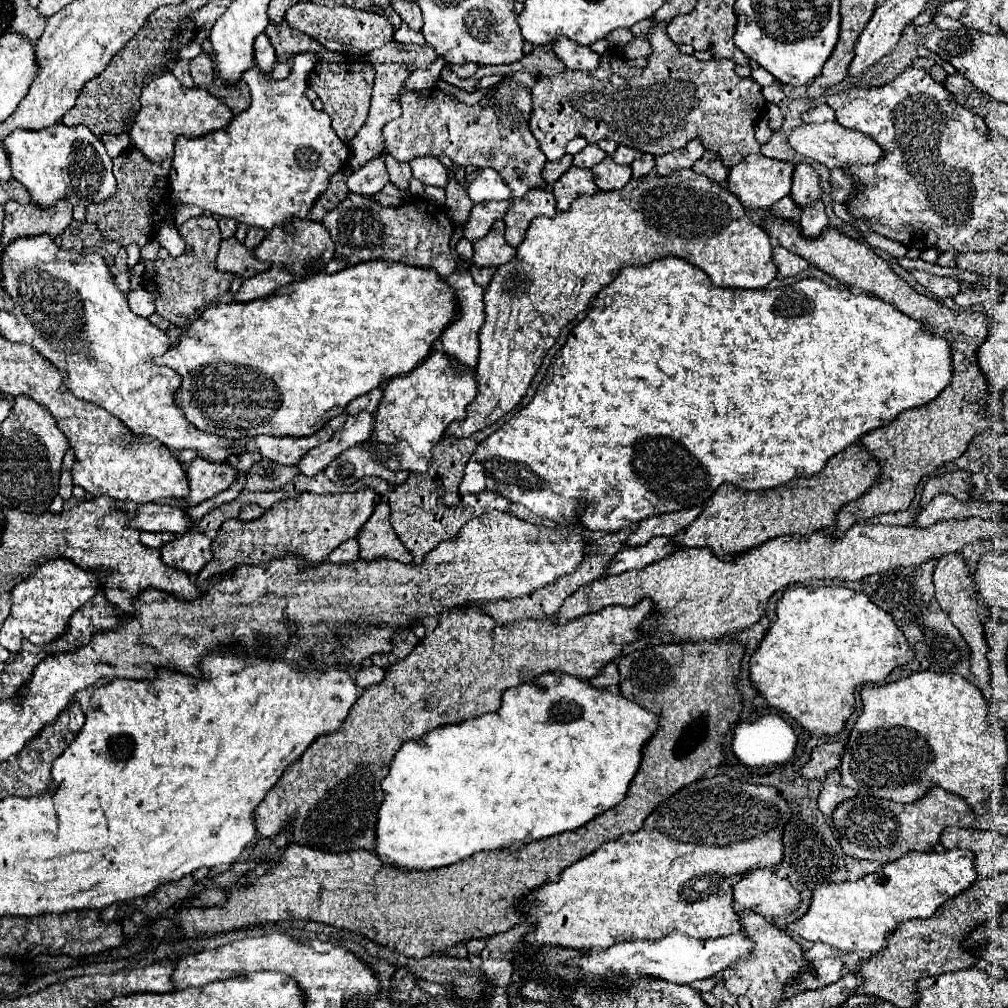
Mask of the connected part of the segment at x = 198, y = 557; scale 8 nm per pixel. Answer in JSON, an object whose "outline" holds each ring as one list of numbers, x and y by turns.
{"outline":[[190,530,160,548,162,562,188,574,198,574,212,560,210,542,208,536]]}

